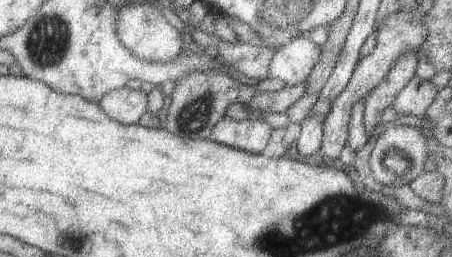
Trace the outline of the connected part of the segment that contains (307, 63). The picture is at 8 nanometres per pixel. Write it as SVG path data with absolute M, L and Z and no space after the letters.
M308 35L294 37L290 43L275 50L268 78L282 80L288 85L300 85L322 59L322 51L322 45L318 45Z

